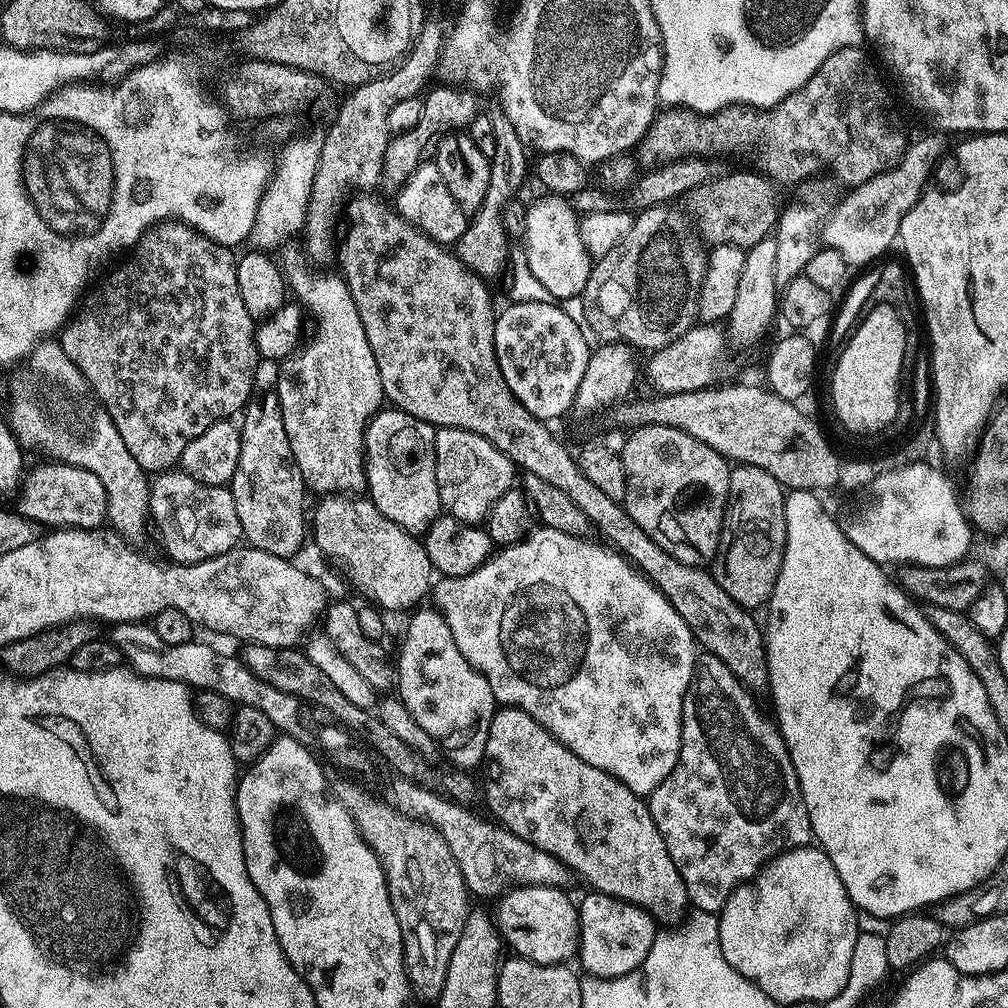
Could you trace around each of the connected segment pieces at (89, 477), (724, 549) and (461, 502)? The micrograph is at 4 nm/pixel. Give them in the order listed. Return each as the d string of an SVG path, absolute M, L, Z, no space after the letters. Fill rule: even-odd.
M48 462L25 475L21 511L37 525L49 524L52 530L66 528L99 529L108 518L108 494L90 470L73 464Z
M736 464L730 474L728 508L720 535L720 551L714 564L718 586L749 610L763 609L772 596L782 570L786 550L786 489L766 470L749 464Z
M457 428L436 429L436 473L441 509L459 520L461 525L476 526L487 517L488 511L514 486L512 480L518 476L511 460L506 458L486 438L470 430Z

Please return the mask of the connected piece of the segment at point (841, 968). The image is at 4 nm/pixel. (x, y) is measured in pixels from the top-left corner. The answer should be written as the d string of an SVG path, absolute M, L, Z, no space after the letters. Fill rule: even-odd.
M819 846L792 848L761 868L755 880L740 884L730 894L730 898L718 914L722 954L726 958L726 962L730 962L730 966L734 966L734 970L738 970L738 974L742 974L742 978L754 982L754 986L758 986L758 990L762 990L770 999L776 1000L782 1006L790 1006L794 1002L810 1002L811 1000L823 1002L834 998L840 993L842 986L846 986L846 978L850 974L850 958L854 954L854 942L856 937L860 935L856 925L857 911L850 894L846 894L846 886L842 886L842 878L838 878L838 870L834 870L834 862L830 862L830 858L823 848Z

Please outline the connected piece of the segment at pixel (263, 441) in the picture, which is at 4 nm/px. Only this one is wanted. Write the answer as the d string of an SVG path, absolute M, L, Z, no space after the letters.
M275 391L253 395L242 419L244 424L239 425L242 450L230 481L230 491L234 510L238 510L238 522L242 522L243 539L251 547L275 556L295 557L295 552L304 544L304 536L306 540L306 485L298 462L294 462L286 426L282 426L282 410Z

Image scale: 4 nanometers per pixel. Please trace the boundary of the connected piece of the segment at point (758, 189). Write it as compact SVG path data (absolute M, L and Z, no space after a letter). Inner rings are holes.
M760 172L717 175L687 194L687 207L694 215L699 235L709 245L733 244L747 250L762 242L762 238L773 235L782 211L782 199L776 189L777 181Z

